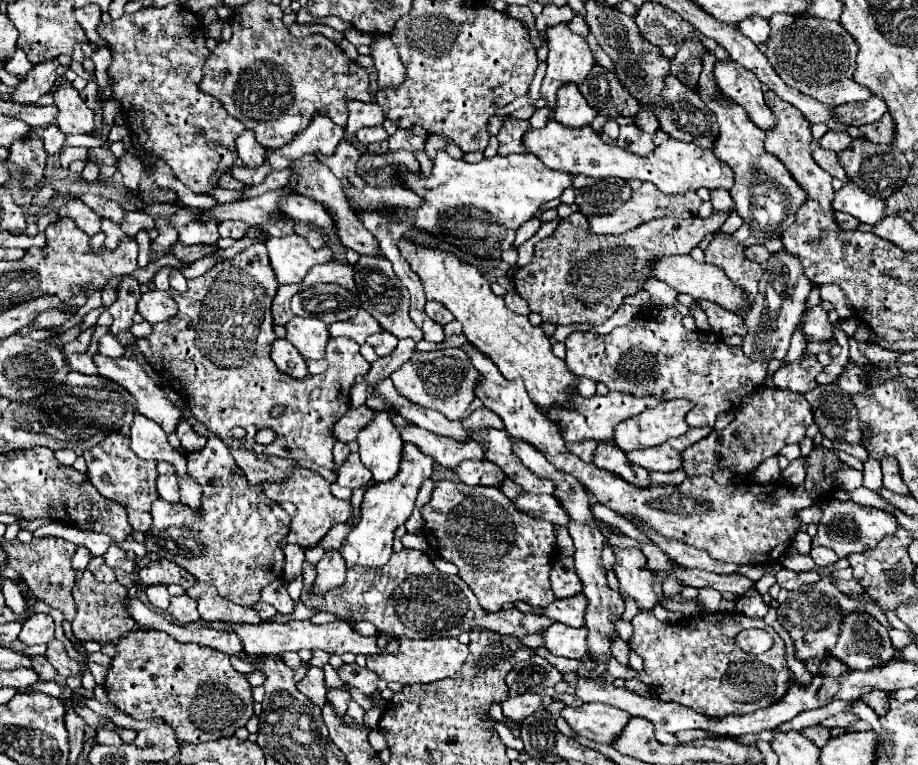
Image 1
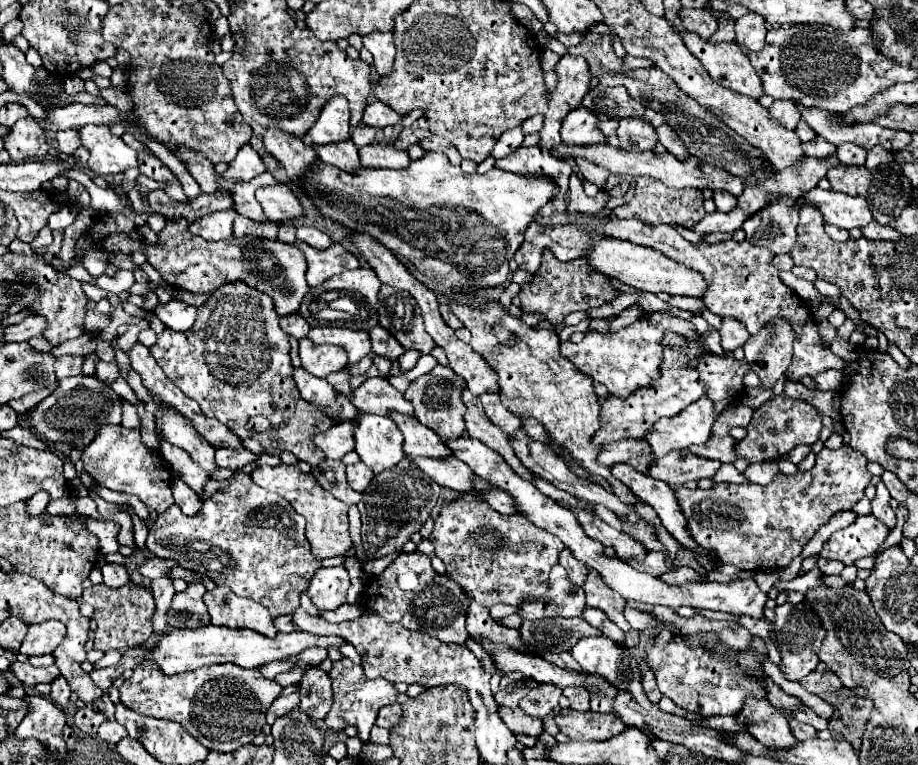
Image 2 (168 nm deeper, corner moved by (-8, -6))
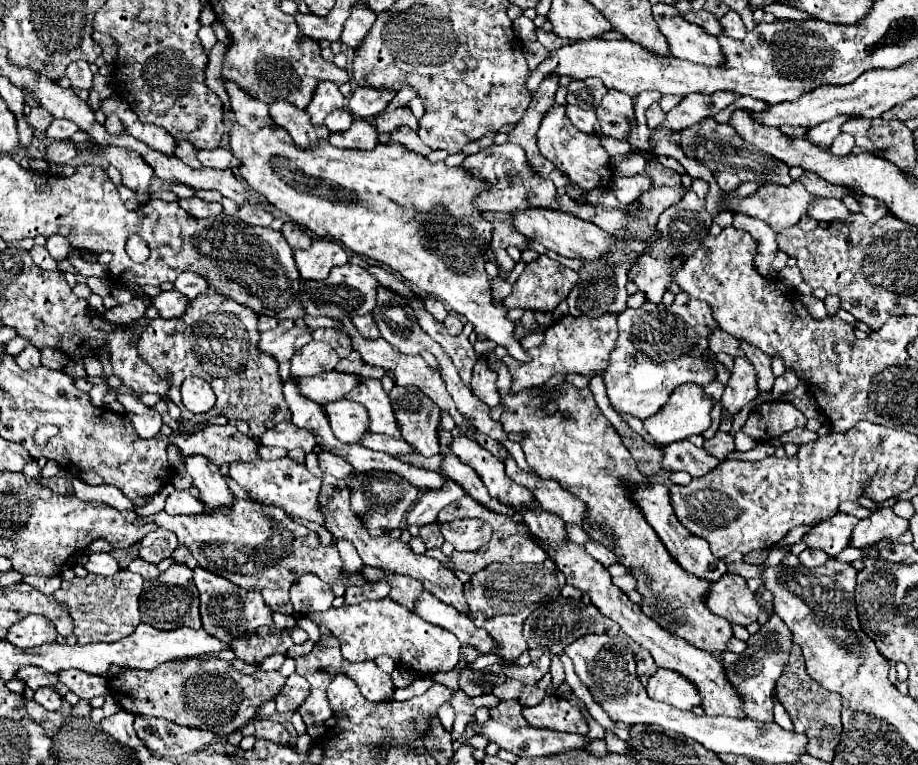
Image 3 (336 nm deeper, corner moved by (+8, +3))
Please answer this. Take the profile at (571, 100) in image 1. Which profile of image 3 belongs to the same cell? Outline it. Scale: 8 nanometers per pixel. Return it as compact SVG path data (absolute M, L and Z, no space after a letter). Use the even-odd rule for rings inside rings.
M554 104L548 110L548 114L542 118L542 124L538 130L538 148L544 158L548 158L560 172L564 172L574 184L578 184L586 192L600 186L608 186L612 180L610 156L602 148L600 138L594 134L584 134L578 128L574 128L564 112L564 106Z

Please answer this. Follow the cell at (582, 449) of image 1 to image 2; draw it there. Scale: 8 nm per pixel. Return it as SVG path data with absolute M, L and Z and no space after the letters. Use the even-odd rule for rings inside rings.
M632 439L632 441L616 441L608 443L598 453L600 465L614 465L614 463L628 463L634 469L646 473L648 463L652 461L652 453L648 451L648 443L643 439Z

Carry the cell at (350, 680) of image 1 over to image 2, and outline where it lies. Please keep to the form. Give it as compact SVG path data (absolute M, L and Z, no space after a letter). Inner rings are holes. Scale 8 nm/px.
M342 657L340 661L334 663L332 671L328 673L332 679L332 691L334 691L334 705L332 711L328 713L328 719L324 719L324 723L334 729L334 731L342 731L348 725L356 725L358 727L358 737L368 743L370 737L370 729L374 727L376 715L384 705L392 705L396 701L396 689L392 683L388 683L386 679L368 679L364 675L364 669L360 665L354 665L350 659Z

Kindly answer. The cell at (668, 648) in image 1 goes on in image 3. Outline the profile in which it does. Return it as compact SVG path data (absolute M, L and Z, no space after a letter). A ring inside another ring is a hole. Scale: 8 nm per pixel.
M658 670L648 680L646 692L652 700L666 702L674 708L692 710L694 706L700 706L700 694L696 694L696 686L692 686L692 682L684 682L684 678L672 670Z

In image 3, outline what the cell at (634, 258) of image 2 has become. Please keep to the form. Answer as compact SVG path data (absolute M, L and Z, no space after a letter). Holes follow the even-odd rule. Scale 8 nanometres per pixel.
M528 208L528 210L514 210L512 222L520 234L524 234L530 240L540 242L548 250L554 250L560 256L566 258L578 258L578 260L598 260L600 256L608 254L610 248L622 248L620 242L616 242L608 232L600 230L592 222L580 220L568 212L552 210L552 208Z

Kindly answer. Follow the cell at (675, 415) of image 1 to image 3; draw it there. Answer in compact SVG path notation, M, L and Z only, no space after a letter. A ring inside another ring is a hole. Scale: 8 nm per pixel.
M682 384L672 392L672 396L660 408L660 412L656 412L652 418L644 420L644 428L648 430L648 434L658 444L670 444L670 442L676 442L676 440L684 440L692 434L702 434L704 430L710 428L712 406L714 406L714 400L704 392L704 388L700 388L696 384Z

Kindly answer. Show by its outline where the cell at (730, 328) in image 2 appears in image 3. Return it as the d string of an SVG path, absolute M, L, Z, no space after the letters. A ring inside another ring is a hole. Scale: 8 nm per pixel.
M716 330L716 334L712 334L710 338L710 350L714 354L720 354L720 352L726 352L728 356L732 358L742 358L744 352L740 348L740 342L736 338L732 338L728 332L724 330Z

